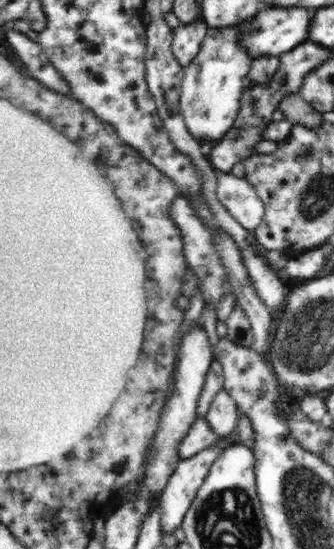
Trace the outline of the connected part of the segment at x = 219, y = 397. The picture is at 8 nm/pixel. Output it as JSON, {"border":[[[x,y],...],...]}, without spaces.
{"border":[[[222,390],[214,396],[211,409],[204,418],[209,428],[218,437],[226,437],[231,440],[241,415],[231,395],[226,390]]]}

